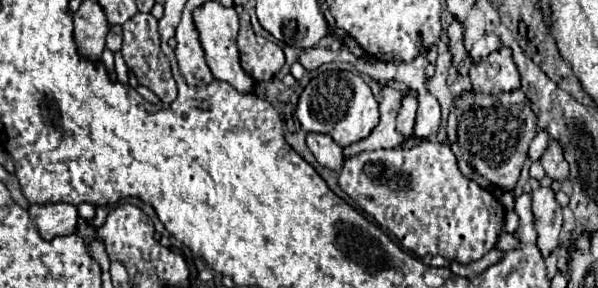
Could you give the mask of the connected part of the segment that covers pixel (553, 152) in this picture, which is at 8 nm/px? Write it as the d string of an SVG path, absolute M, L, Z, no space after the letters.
M556 139L550 141L550 145L544 151L544 155L542 155L540 161L542 161L542 165L546 169L546 175L550 179L564 181L568 177L568 163L564 159L564 149L562 149L562 145Z

